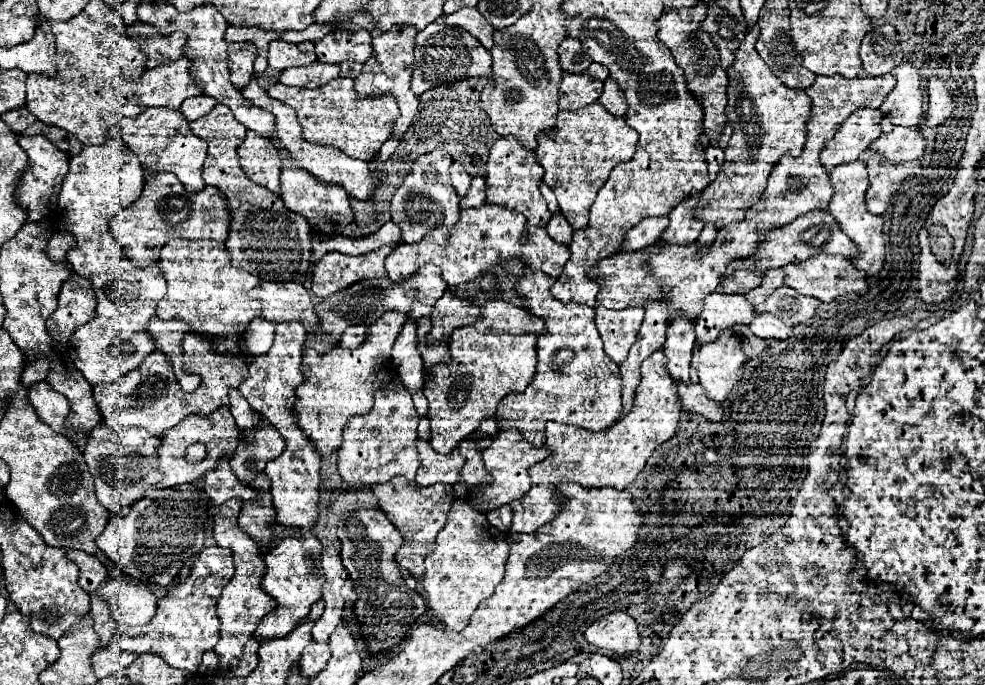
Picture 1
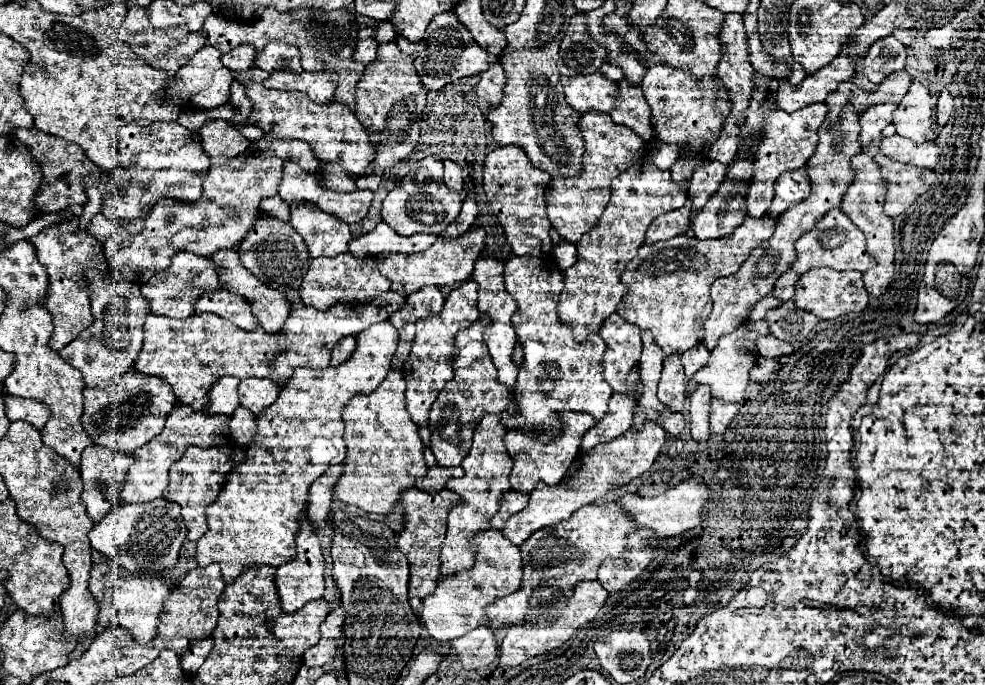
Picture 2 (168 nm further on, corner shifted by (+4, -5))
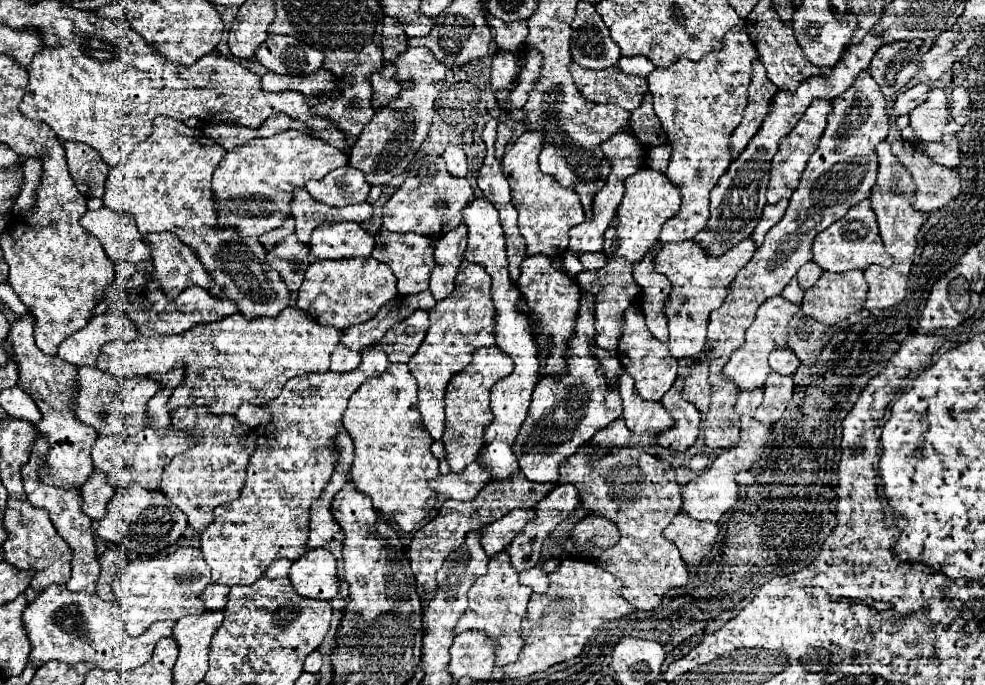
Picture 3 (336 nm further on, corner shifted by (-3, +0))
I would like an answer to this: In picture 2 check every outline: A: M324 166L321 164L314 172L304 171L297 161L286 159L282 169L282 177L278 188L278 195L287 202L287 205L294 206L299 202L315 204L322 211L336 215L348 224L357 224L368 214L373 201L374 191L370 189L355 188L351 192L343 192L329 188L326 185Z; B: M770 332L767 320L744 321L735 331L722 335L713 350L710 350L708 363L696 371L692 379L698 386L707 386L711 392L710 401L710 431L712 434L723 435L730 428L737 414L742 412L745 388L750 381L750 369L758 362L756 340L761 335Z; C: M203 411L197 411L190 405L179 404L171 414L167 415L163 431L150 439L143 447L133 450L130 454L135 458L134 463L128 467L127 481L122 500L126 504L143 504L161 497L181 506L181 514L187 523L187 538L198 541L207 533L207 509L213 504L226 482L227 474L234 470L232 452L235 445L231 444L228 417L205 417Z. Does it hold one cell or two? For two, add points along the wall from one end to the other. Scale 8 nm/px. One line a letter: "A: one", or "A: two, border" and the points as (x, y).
A: one
B: two, border (712, 398), (716, 397), (724, 402), (740, 404)
C: two, border (231, 444), (211, 446), (209, 448), (190, 445), (169, 468), (168, 486), (164, 496)

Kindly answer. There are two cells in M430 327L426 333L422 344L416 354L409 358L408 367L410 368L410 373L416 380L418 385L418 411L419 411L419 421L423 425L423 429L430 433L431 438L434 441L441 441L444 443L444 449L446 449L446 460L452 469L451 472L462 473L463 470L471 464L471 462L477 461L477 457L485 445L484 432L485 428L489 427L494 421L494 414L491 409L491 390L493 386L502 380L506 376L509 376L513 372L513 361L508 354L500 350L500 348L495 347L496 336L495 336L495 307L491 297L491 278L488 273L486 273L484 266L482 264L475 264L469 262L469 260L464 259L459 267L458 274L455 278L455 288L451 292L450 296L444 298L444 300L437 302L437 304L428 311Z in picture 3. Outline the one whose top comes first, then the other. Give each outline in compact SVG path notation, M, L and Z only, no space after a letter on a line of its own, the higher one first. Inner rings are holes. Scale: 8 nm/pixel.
M464 259L450 296L428 311L430 327L416 354L409 358L410 373L418 385L419 421L434 441L441 441L445 429L445 394L454 374L469 366L476 350L495 347L495 307L491 297L491 278L482 264Z
M482 347L474 352L469 366L465 366L458 374L454 374L448 382L445 394L445 429L441 442L446 449L446 460L452 469L451 472L462 473L463 470L477 461L477 457L485 445L484 432L494 421L494 414L491 409L491 390L493 386L513 372L513 361L508 354L498 347Z

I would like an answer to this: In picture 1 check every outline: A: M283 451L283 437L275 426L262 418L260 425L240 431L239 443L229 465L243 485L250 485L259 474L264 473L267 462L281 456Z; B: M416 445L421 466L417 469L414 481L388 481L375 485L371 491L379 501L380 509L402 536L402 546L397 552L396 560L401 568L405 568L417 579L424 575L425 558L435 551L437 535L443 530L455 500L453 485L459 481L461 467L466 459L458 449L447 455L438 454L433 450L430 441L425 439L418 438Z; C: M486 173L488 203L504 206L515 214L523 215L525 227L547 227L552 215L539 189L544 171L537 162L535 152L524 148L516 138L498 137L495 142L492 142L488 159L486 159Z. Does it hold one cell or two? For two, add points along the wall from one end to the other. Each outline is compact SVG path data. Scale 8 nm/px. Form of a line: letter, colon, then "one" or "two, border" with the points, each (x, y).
A: one
B: two, border (414, 481), (424, 486), (437, 482), (452, 485)
C: one

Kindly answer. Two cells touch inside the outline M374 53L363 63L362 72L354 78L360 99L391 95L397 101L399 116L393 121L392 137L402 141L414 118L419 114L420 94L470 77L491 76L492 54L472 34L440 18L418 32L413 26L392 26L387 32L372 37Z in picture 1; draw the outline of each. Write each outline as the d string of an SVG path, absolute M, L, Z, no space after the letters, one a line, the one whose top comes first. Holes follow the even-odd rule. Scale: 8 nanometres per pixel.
M440 18L416 35L411 91L420 95L430 88L470 77L491 76L492 54L472 34Z
M392 26L387 32L375 33L372 37L374 53L363 63L362 72L354 78L354 87L360 99L391 95L397 101L399 116L393 121L392 137L402 141L414 118L419 114L421 97L411 91L414 50L418 30L413 26Z

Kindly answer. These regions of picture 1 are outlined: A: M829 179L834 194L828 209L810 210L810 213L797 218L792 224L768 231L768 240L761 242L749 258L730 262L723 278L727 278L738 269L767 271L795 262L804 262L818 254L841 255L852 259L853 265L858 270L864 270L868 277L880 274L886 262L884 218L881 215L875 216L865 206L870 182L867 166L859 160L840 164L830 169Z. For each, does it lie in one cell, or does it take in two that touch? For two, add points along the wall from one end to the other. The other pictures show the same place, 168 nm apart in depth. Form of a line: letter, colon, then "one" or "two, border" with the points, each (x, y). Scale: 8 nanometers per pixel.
A: two, border (828, 209), (828, 212), (838, 226), (859, 250), (859, 255), (852, 259)

